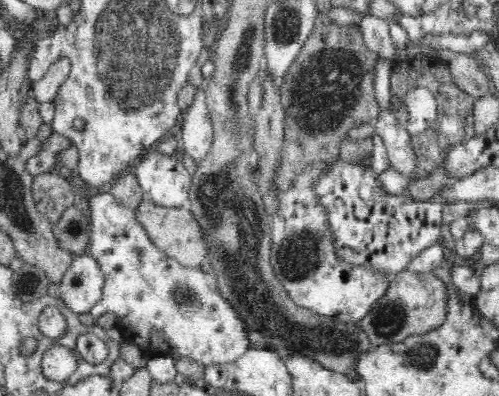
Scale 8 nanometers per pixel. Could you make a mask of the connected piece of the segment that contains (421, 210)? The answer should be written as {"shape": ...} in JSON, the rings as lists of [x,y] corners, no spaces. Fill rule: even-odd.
{"shape":[[[334,160],[326,172],[326,178],[316,184],[316,193],[322,203],[328,207],[328,225],[336,235],[338,255],[346,261],[358,265],[370,263],[374,267],[395,276],[402,270],[407,270],[409,262],[418,256],[425,248],[441,241],[440,226],[442,226],[442,212],[444,204],[435,195],[427,201],[412,199],[410,194],[386,196],[381,193],[381,186],[372,170],[363,170],[358,164],[346,160]]]}

